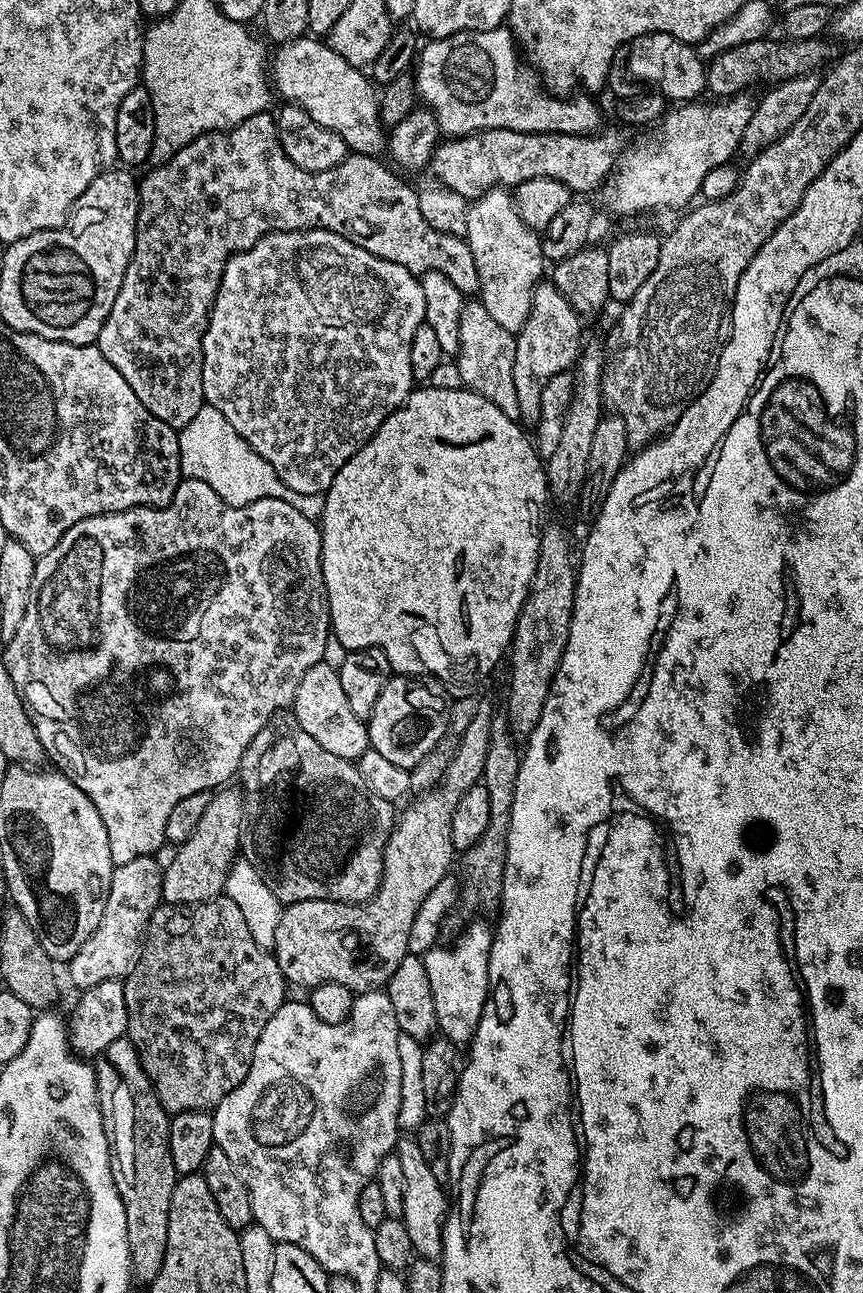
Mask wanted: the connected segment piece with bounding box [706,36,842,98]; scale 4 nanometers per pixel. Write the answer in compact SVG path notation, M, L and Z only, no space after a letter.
M770 36L743 43L742 46L731 47L712 61L709 61L707 91L716 98L741 95L750 87L766 78L773 83L780 83L790 78L804 76L808 72L819 69L819 64L827 65L841 55L839 43L827 44L824 38L813 40L773 40Z

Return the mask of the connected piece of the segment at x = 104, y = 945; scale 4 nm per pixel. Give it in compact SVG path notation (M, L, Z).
M155 855L134 858L134 862L113 867L102 922L98 922L94 934L82 942L78 954L74 954L66 964L76 990L98 986L98 982L107 980L124 980L134 970L144 942L144 932L154 910L162 903L160 887L163 881L164 873Z

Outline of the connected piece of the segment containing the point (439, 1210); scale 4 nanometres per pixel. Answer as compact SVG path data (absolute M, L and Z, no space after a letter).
M415 1138L401 1139L394 1149L398 1162L402 1162L402 1182L404 1183L404 1202L402 1221L410 1234L413 1253L421 1260L439 1261L444 1254L444 1219L448 1217L450 1205L444 1197L442 1181L434 1178L434 1170L426 1162L422 1150L418 1150Z

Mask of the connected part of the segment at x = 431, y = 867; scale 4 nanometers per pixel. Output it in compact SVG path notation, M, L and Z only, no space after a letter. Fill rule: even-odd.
M488 702L480 703L477 714L470 718L469 724L459 733L456 741L456 749L454 750L454 758L446 768L443 778L429 789L428 792L419 793L419 795L415 797L416 801L414 801L405 812L401 811L399 815L397 815L396 827L392 829L392 833L389 834L388 841L384 847L384 876L380 880L380 889L374 893L372 899L364 904L343 904L337 900L307 900L306 902L289 904L281 911L278 930L274 934L271 951L274 953L285 981L287 981L289 985L301 984L304 990L311 990L326 982L338 982L338 986L346 986L352 989L353 993L356 994L380 990L387 985L388 979L394 974L394 969L398 967L398 962L402 962L402 958L409 955L408 943L410 942L410 926L414 926L414 914L418 914L418 906L422 906L422 901L426 899L426 894L430 894L430 890L434 890L434 886L438 886L438 882L442 882L442 878L449 875L451 868L448 867L450 867L451 864L453 867L454 849L450 842L450 822L454 818L454 809L458 806L458 798L462 798L462 794L466 794L466 790L470 790L470 786L481 783L484 779L486 753L490 750L490 730L492 729L493 715L494 709L488 705Z

